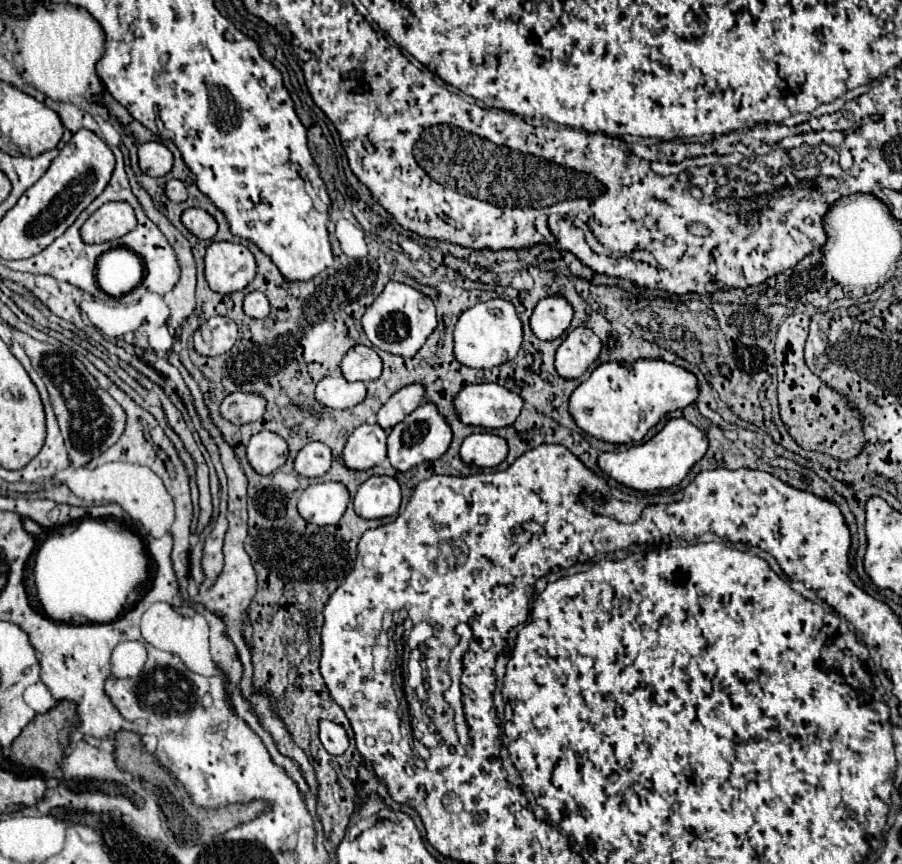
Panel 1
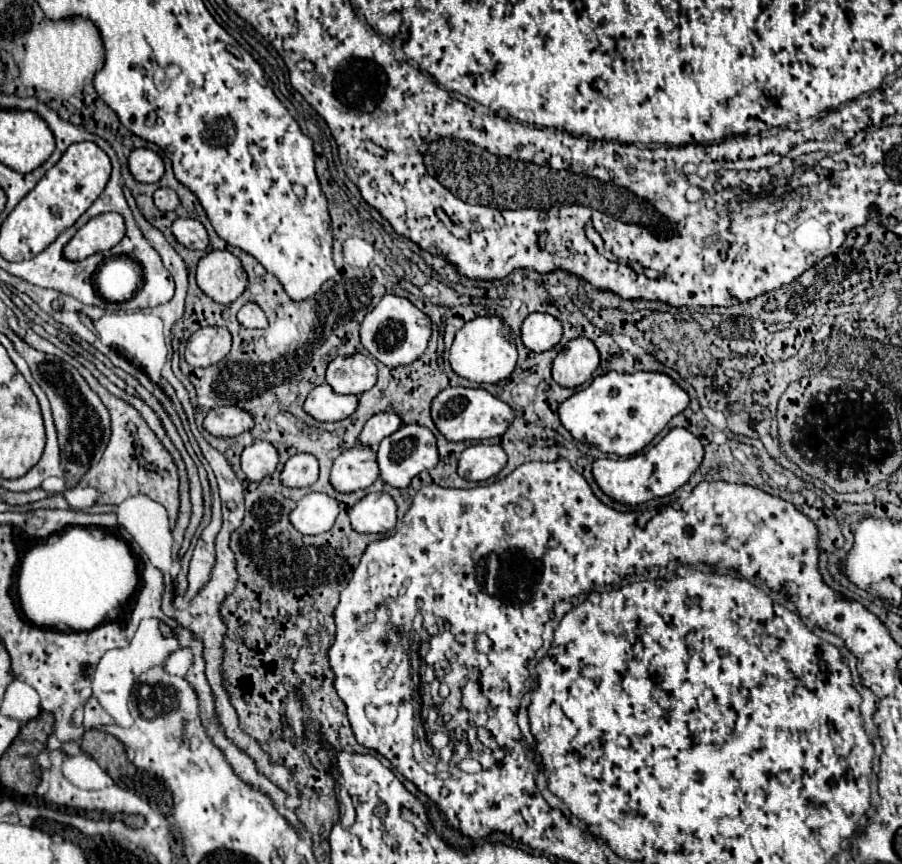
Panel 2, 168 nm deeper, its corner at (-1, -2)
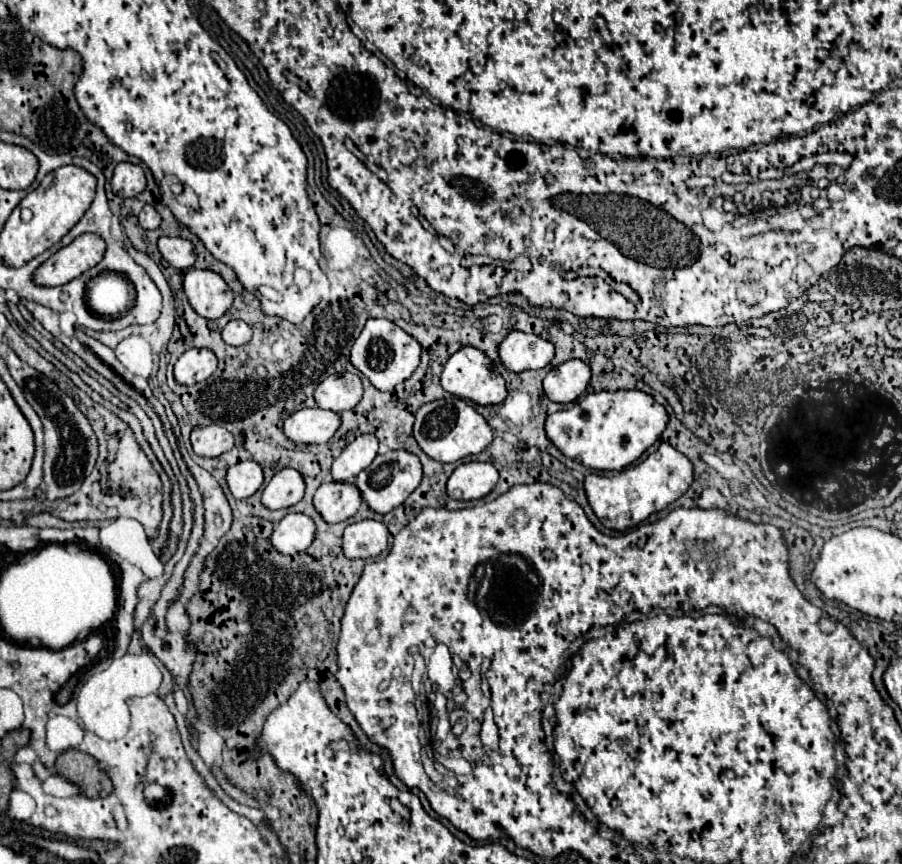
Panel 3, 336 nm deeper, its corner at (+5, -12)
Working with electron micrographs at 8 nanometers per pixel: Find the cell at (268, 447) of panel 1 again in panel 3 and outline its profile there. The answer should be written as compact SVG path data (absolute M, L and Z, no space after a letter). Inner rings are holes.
M244 460L244 462L238 462L228 468L226 482L228 482L228 488L234 494L234 498L242 500L242 498L252 496L262 486L264 474L262 474L262 468L258 462Z

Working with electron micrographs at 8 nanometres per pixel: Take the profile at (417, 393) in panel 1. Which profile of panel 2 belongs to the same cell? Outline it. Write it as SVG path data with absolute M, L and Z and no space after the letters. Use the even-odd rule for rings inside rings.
M386 412L376 414L376 416L372 416L372 418L364 424L364 428L362 428L360 436L358 436L358 442L360 442L362 446L376 448L386 436L394 434L400 426L402 426L402 422L400 422L400 418L398 418L396 414L386 414Z

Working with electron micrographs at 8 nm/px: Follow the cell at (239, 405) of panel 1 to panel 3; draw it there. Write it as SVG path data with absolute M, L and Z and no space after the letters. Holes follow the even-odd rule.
M208 424L208 426L192 430L190 440L192 440L194 452L206 458L220 456L228 452L230 448L234 448L232 432L228 432L224 426L218 426L218 424Z

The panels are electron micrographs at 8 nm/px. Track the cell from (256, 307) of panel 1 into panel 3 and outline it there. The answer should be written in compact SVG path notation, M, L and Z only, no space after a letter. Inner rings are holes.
M230 320L222 330L222 340L230 346L242 346L252 340L252 328L244 320Z

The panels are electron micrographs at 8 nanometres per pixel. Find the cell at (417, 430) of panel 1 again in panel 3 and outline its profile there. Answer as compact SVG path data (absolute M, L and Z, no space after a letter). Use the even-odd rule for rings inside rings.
M388 450L386 454L376 456L374 462L356 476L356 486L360 488L366 504L380 514L386 514L400 506L420 486L420 482L422 482L422 462L408 450Z

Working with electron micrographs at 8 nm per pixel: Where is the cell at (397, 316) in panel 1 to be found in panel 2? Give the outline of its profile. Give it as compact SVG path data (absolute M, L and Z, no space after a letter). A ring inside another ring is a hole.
M384 296L380 304L364 318L362 328L360 328L360 342L362 346L384 366L388 368L398 368L412 364L418 360L430 340L430 318L420 312L408 298L400 296Z

